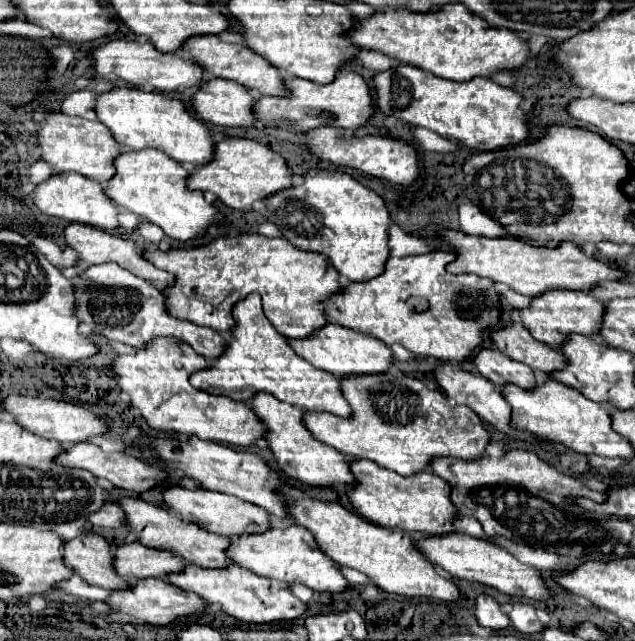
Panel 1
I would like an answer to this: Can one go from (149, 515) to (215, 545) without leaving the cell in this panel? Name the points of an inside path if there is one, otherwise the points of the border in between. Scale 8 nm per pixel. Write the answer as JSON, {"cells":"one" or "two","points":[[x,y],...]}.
{"cells":"one","points":[[184,534]]}

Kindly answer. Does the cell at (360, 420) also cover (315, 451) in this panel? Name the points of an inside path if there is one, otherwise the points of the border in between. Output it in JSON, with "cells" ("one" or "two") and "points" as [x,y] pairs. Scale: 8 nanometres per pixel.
{"cells":"two","points":[[305,413],[306,428],[311,430],[316,440],[328,444],[328,446],[339,450],[342,454],[348,455],[352,459]]}

